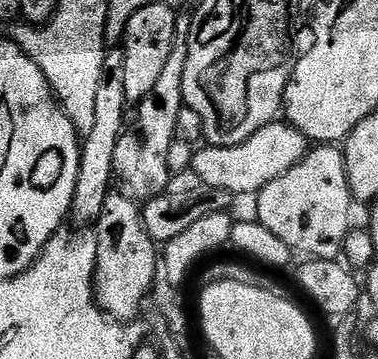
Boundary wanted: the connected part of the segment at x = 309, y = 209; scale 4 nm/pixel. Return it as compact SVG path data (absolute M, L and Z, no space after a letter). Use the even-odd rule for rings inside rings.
M317 145L306 150L304 157L291 169L287 169L287 173L275 177L275 181L257 192L255 202L256 221L279 237L279 240L286 242L294 253L302 251L305 257L336 260L342 254L342 243L351 230L349 218L352 217L355 206L355 200L349 191L349 179L345 176L342 148L337 145Z

